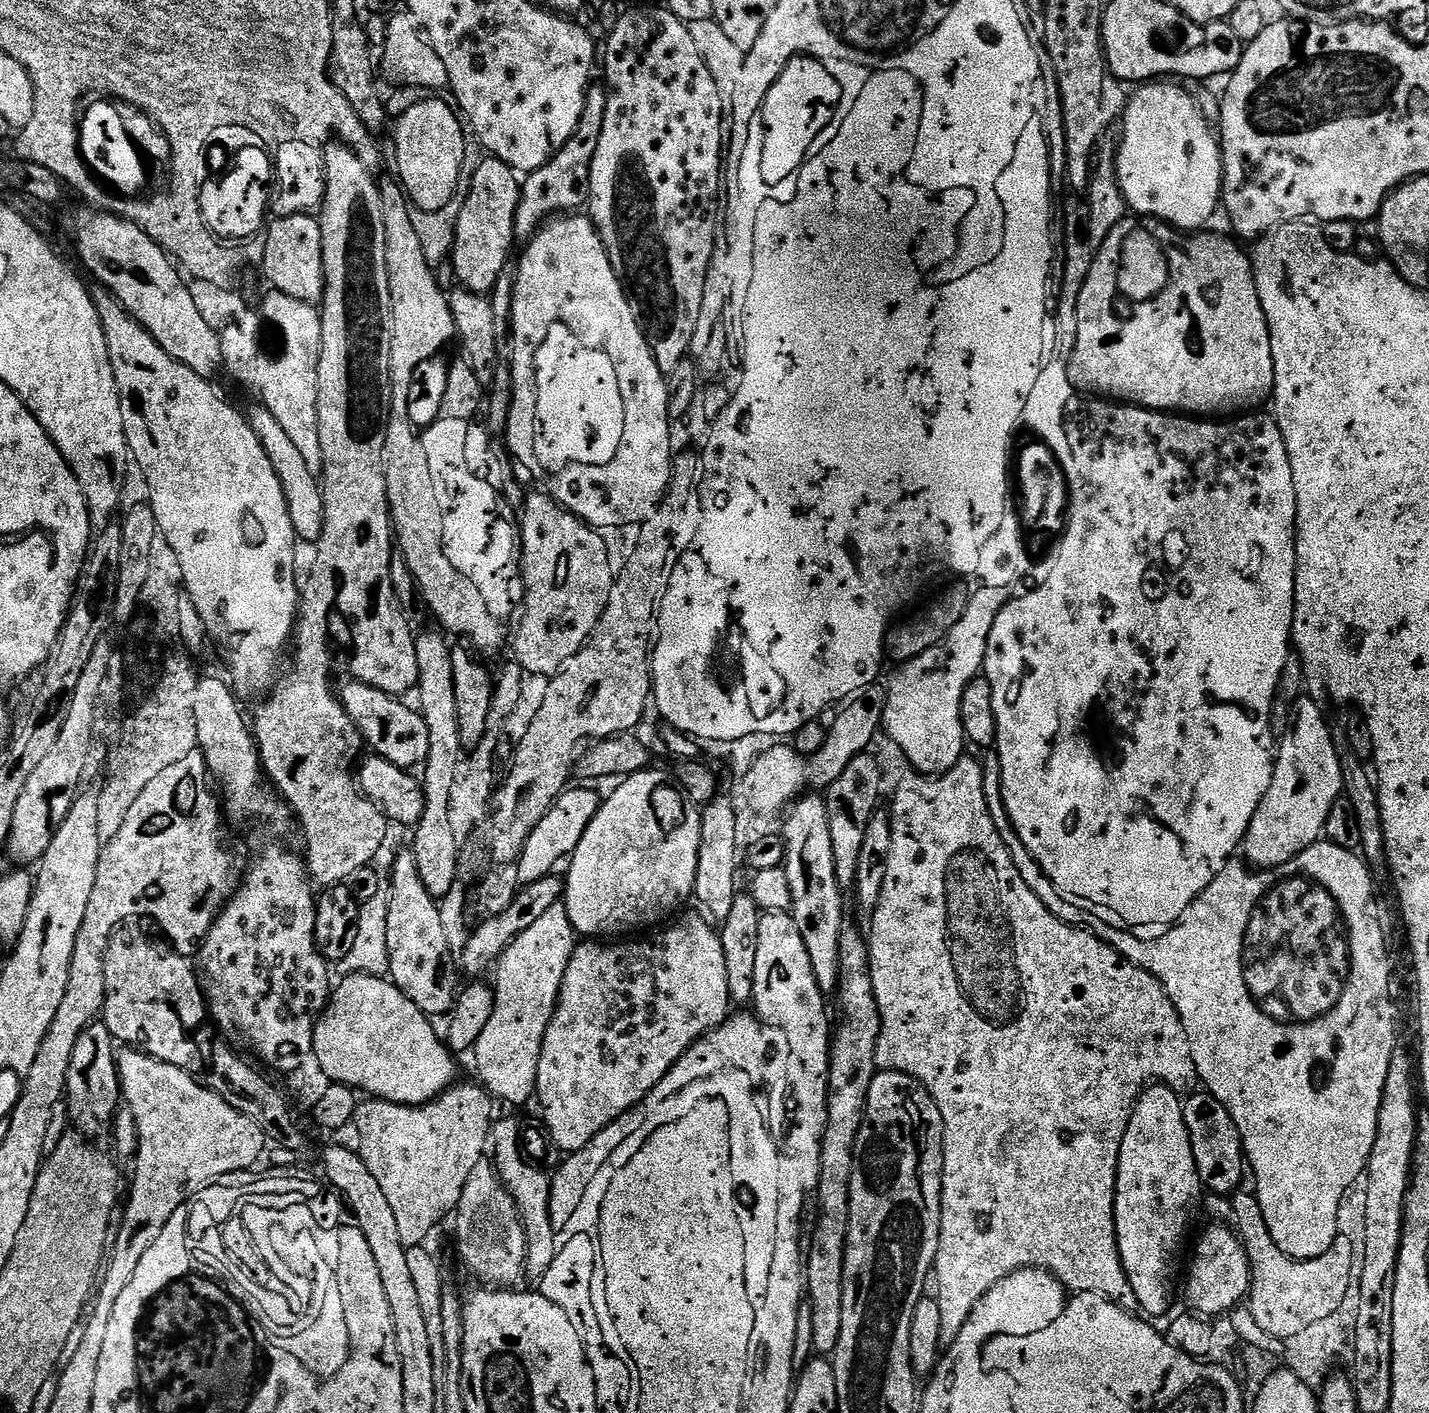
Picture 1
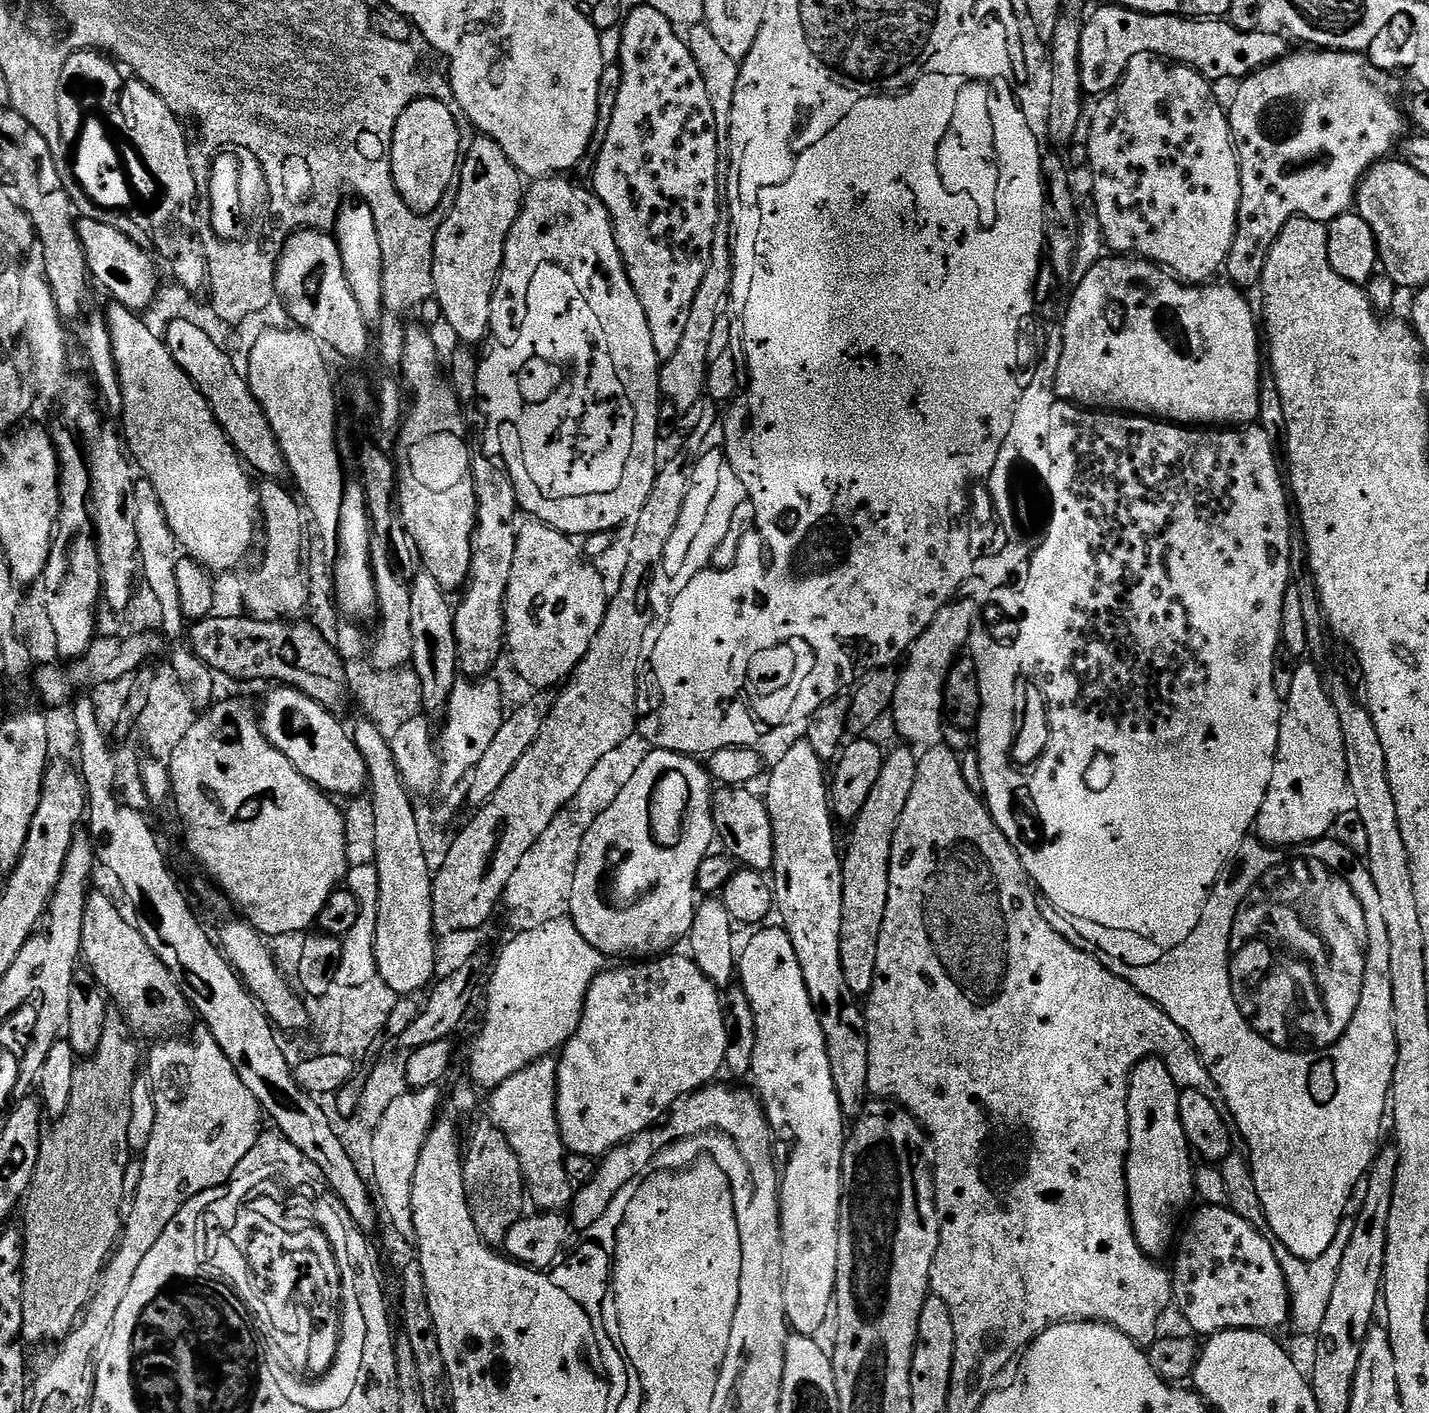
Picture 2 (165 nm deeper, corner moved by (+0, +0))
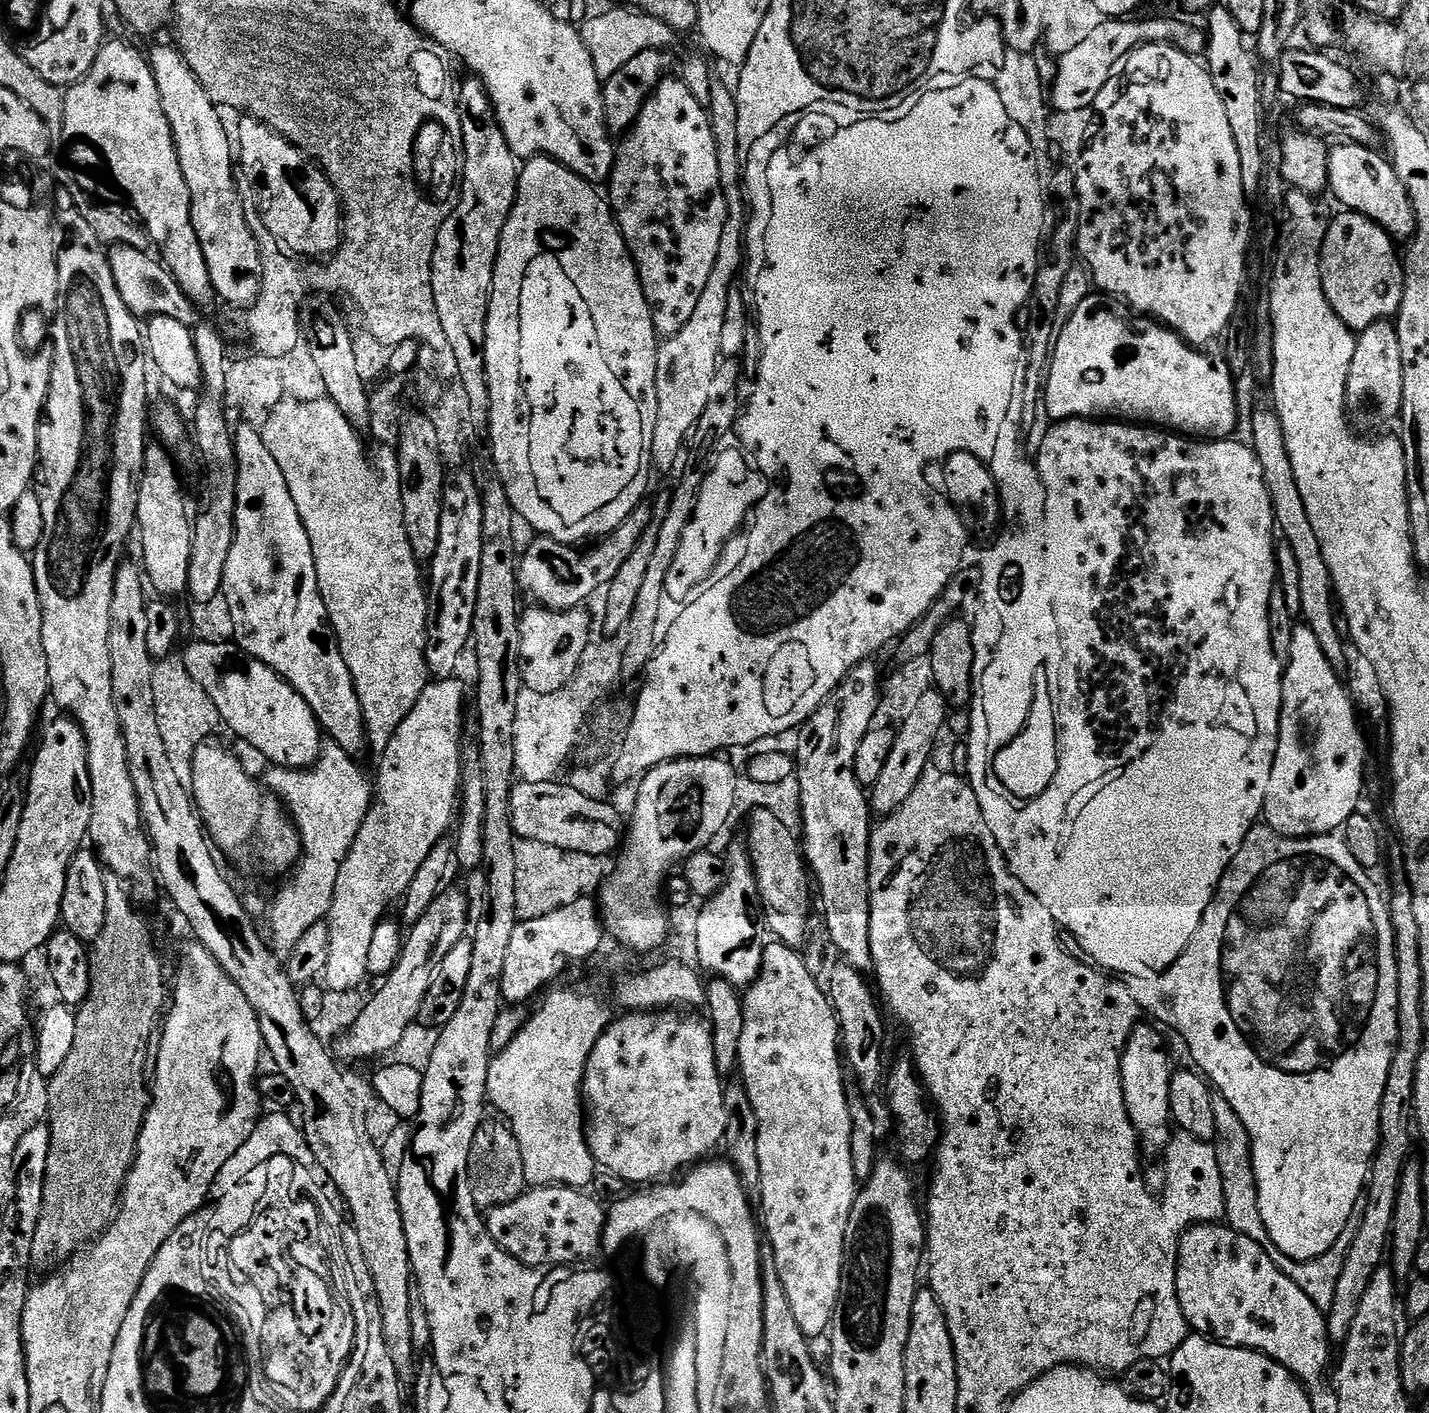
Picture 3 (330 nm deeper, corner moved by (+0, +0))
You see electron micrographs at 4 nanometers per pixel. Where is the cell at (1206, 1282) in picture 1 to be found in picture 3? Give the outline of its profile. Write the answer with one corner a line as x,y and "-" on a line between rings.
1220,1222
1210,1224
1194,1224
1191,1228
1181,1233
1178,1237
1176,1249
1176,1297
1180,1303
1182,1314
1186,1318
1189,1329
1193,1333
1201,1336
1207,1336
1219,1343
1229,1344
1232,1348
1249,1348
1252,1352
1260,1352
1263,1356
1270,1357
1274,1362
1281,1364
1287,1372
1291,1372
1297,1380
1307,1382
1307,1380
1316,1380
1324,1372
1324,1366
1328,1362
1328,1344
1330,1345
1330,1337
1327,1333
1325,1313
1318,1306
1314,1306
1314,1302
1310,1302
1310,1298
1306,1298
1304,1291
1298,1287
1286,1273
1281,1272
1276,1265
1272,1256
1268,1257
1264,1253
1265,1245
1259,1244
1259,1239
1251,1236
1243,1236
1242,1233
1236,1232
1234,1229
1225,1226

